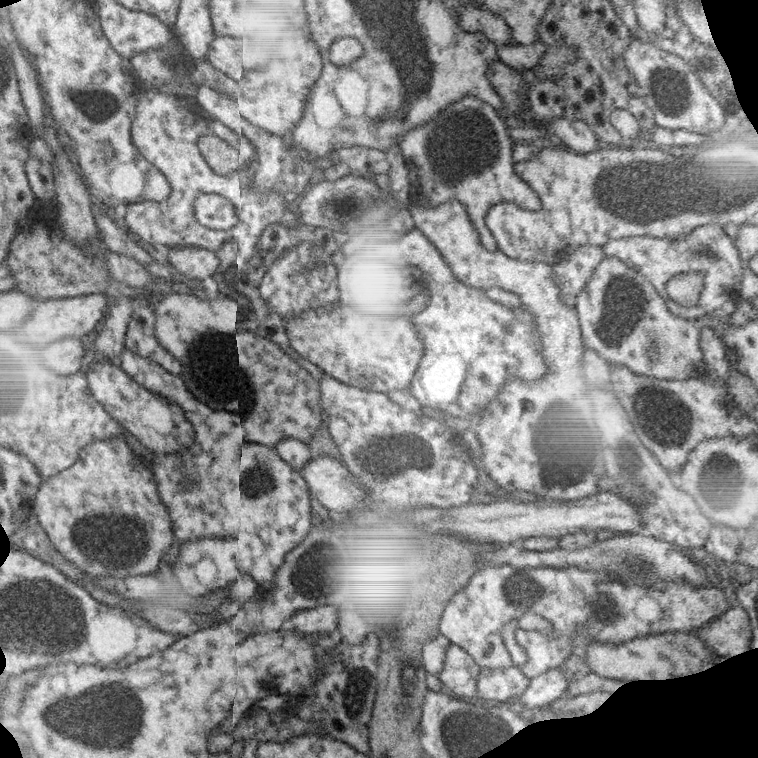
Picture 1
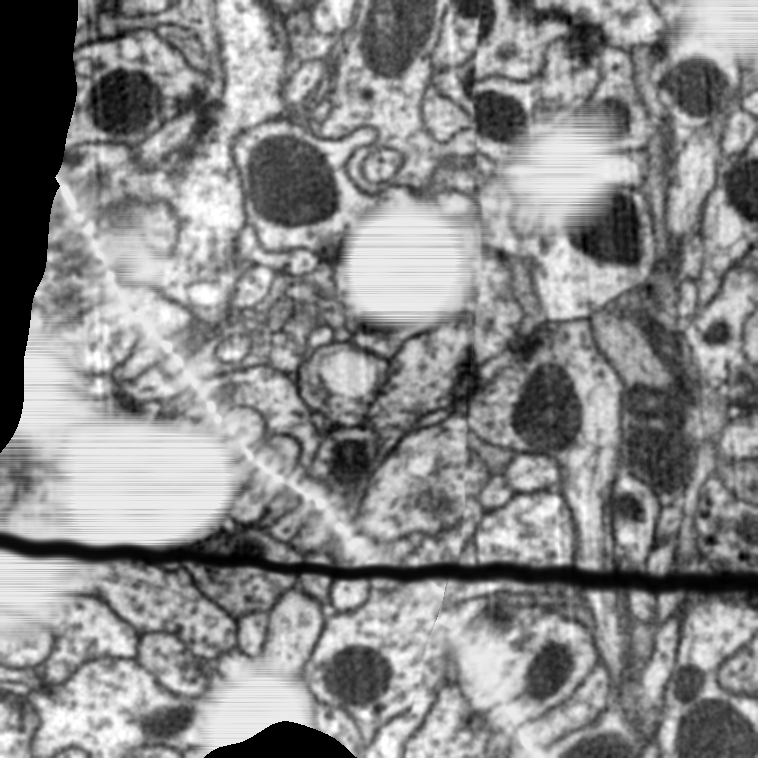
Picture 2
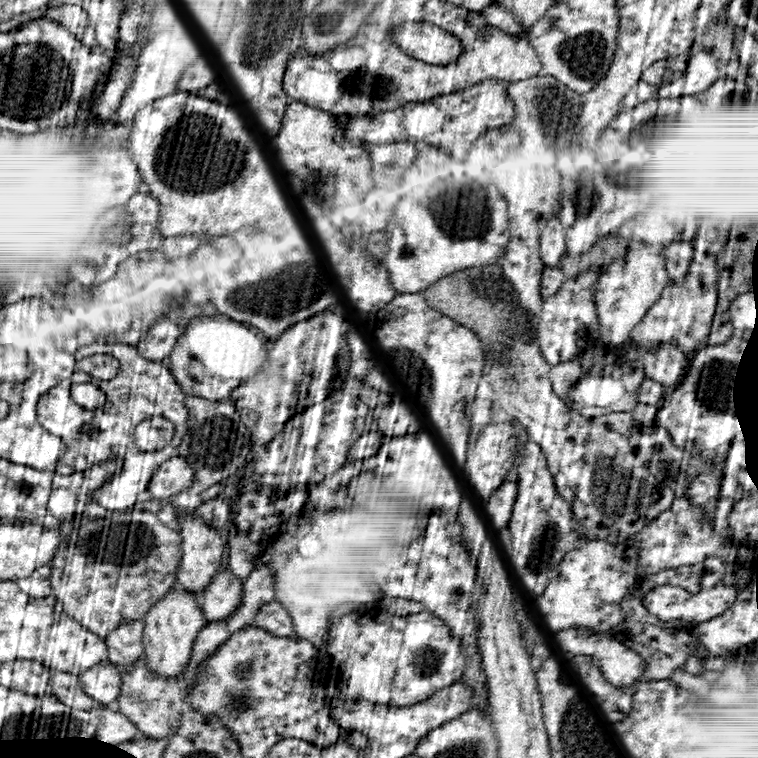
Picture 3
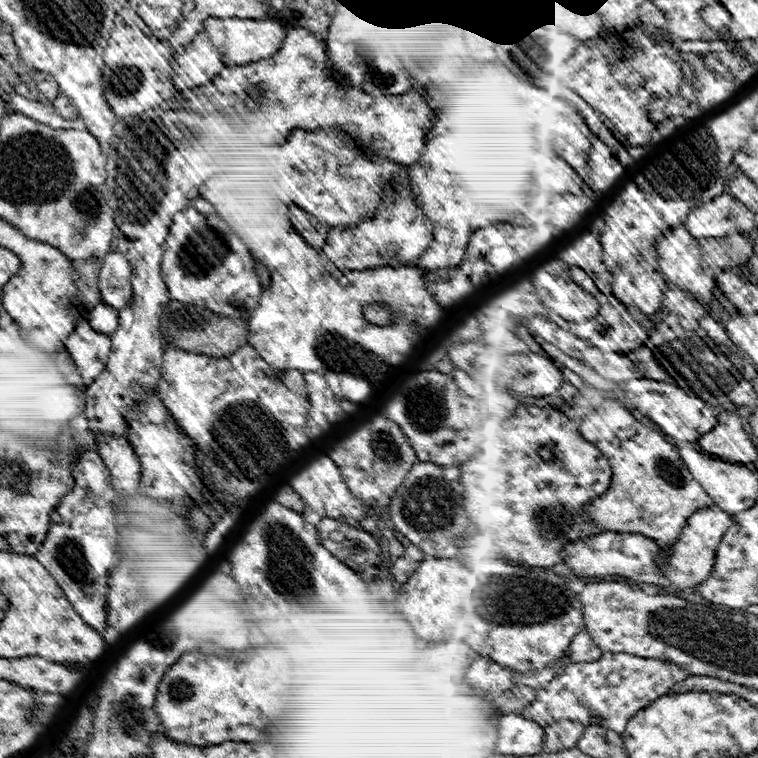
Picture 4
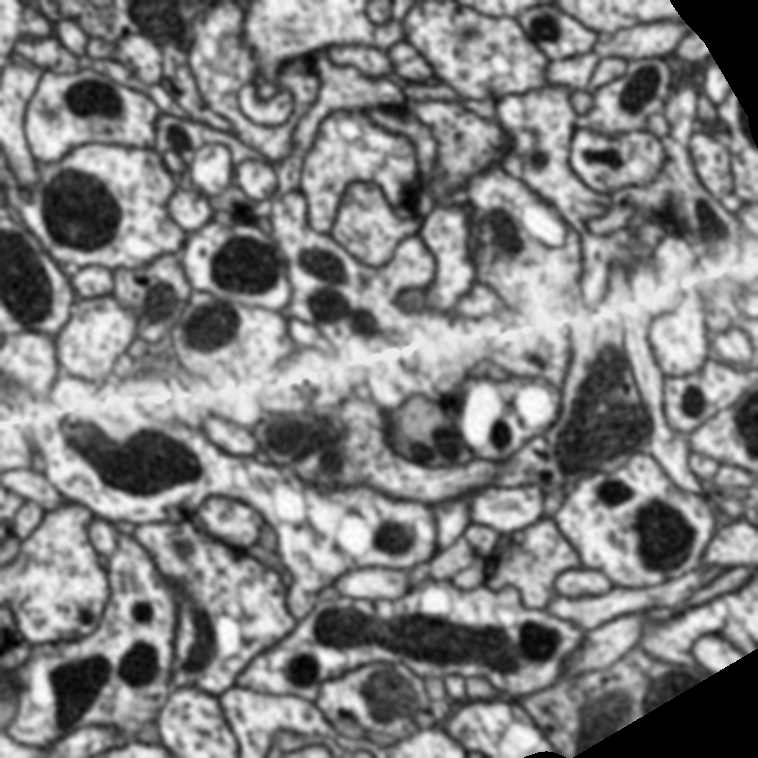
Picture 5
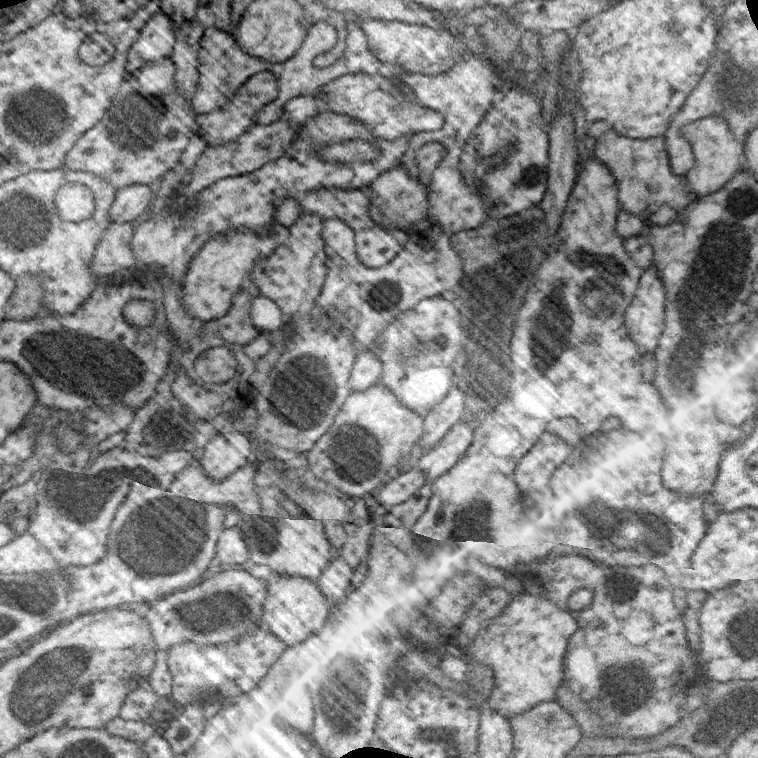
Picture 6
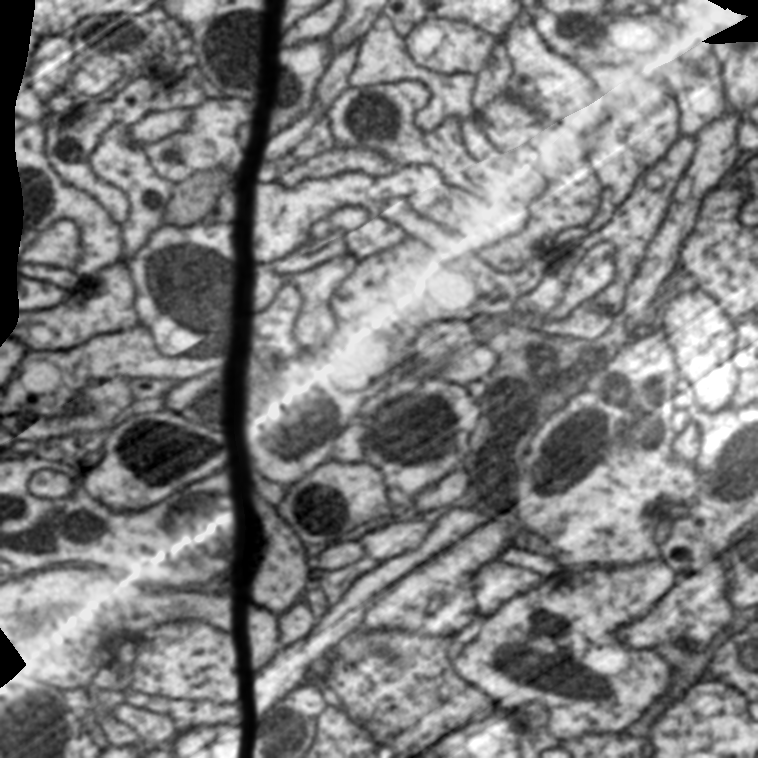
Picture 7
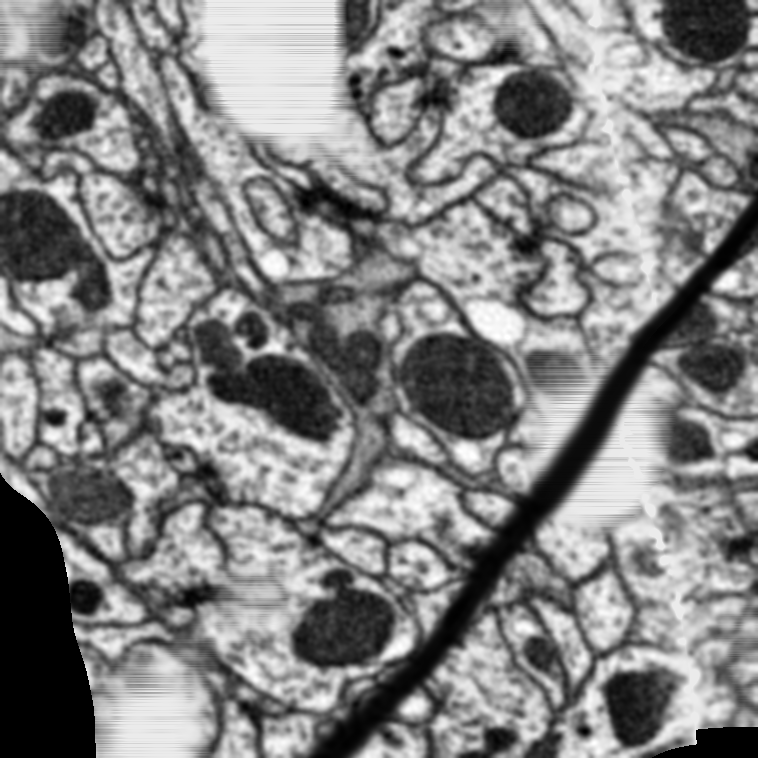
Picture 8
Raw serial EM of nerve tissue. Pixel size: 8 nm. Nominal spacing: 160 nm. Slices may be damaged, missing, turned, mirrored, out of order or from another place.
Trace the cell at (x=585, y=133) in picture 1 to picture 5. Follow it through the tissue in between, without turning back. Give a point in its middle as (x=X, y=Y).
(x=410, y=66)

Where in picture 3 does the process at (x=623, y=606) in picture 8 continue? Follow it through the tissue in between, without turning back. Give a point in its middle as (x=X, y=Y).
(x=151, y=703)

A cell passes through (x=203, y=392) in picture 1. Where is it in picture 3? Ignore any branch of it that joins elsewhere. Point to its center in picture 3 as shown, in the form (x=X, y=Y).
(x=315, y=442)

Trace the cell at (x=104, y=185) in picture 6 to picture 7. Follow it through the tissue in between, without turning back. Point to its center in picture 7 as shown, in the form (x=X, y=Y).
(x=208, y=141)

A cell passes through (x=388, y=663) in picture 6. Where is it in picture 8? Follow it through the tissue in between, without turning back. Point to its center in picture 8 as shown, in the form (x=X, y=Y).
(x=534, y=652)

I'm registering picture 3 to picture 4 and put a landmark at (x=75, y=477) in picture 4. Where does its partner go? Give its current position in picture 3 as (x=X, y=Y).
(x=555, y=456)

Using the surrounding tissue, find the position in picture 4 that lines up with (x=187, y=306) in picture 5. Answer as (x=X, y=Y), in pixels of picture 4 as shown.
(x=418, y=478)

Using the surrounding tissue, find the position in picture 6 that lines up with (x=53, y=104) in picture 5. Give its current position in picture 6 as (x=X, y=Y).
(x=59, y=538)

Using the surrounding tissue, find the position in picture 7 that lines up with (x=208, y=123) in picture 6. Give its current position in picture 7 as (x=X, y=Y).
(x=355, y=109)

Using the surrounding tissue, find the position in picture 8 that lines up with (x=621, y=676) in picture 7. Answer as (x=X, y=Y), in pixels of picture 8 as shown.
(x=265, y=640)

